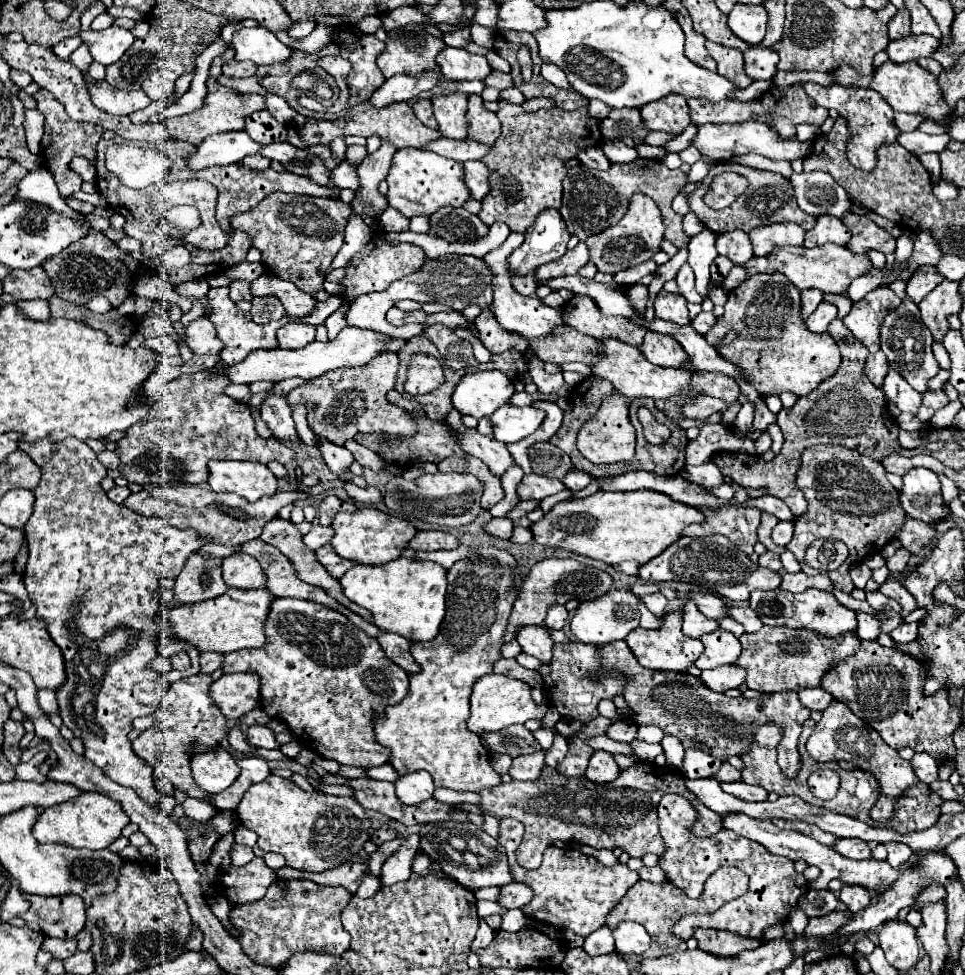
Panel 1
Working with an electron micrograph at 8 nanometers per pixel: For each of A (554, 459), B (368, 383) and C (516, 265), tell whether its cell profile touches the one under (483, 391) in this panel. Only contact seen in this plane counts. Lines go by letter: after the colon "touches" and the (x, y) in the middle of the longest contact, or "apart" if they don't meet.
A: apart
B: apart
C: apart

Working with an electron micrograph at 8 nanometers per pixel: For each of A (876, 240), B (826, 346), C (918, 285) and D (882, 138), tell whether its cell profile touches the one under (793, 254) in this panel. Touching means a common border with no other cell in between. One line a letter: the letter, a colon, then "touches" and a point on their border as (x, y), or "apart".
A: touches (854, 252)
B: touches (781, 274)
C: apart
D: apart

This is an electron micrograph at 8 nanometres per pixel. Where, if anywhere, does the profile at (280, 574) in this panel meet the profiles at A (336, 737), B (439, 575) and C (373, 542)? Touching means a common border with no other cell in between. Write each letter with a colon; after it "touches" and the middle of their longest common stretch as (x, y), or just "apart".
A: touches (332, 609)
B: touches (376, 626)
C: apart

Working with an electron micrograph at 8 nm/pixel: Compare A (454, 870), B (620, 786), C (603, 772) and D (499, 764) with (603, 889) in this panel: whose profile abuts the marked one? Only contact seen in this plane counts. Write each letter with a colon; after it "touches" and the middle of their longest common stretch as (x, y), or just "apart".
A: touches (507, 859)
B: touches (520, 844)
C: apart
D: apart

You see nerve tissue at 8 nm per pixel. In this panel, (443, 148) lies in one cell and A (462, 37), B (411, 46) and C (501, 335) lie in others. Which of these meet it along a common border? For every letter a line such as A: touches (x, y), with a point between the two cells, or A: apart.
A: apart
B: apart
C: apart

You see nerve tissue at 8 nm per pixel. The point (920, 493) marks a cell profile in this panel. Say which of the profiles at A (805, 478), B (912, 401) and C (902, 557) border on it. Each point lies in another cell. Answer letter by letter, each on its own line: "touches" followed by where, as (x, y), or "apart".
A: touches (901, 505)
B: apart
C: apart

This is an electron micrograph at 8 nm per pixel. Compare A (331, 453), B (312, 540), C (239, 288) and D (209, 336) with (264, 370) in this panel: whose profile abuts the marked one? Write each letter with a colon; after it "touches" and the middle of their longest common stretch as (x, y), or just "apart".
A: apart
B: apart
C: apart
D: apart

